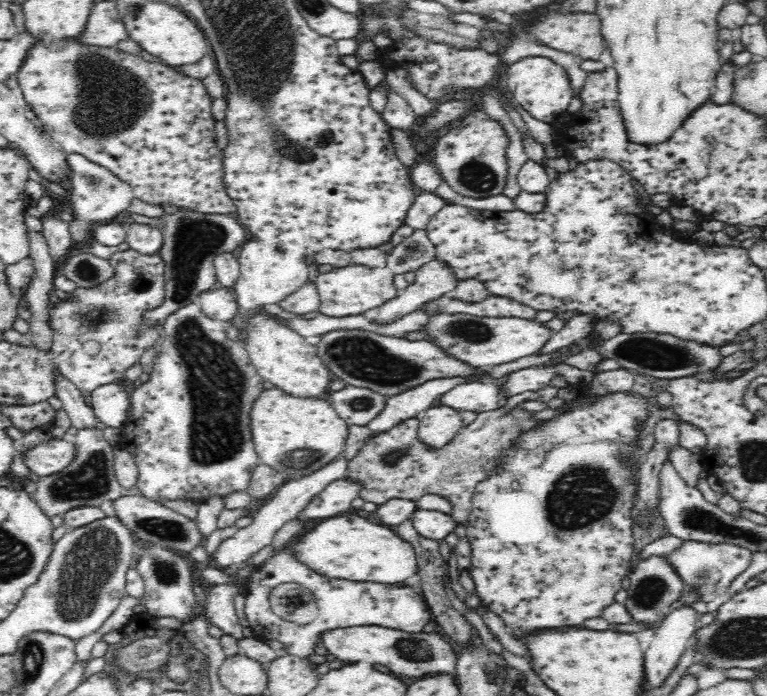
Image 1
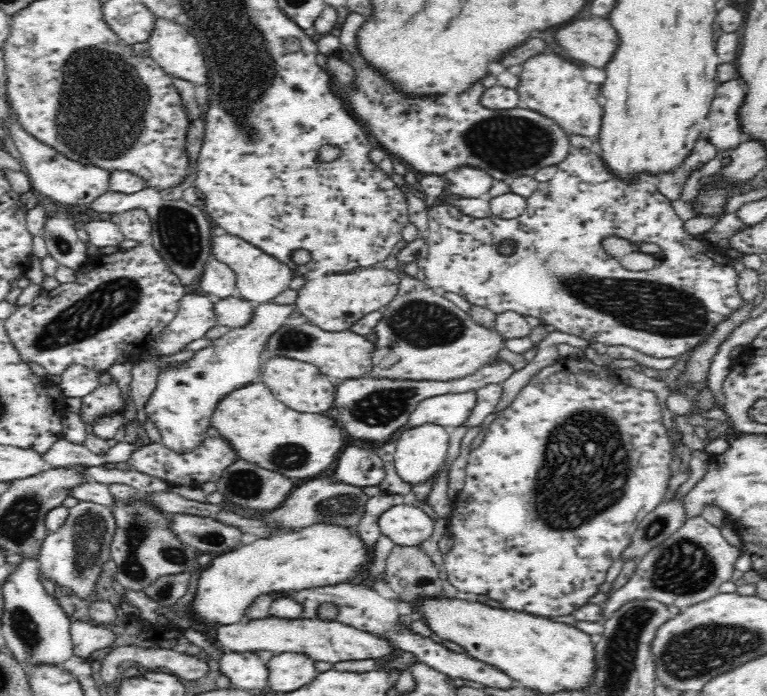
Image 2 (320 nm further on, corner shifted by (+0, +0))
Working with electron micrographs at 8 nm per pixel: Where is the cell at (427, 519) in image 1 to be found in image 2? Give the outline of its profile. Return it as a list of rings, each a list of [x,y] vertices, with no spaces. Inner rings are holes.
[[[400,504],[390,508],[380,517],[380,527],[399,546],[422,546],[434,532],[435,521],[410,504]]]

